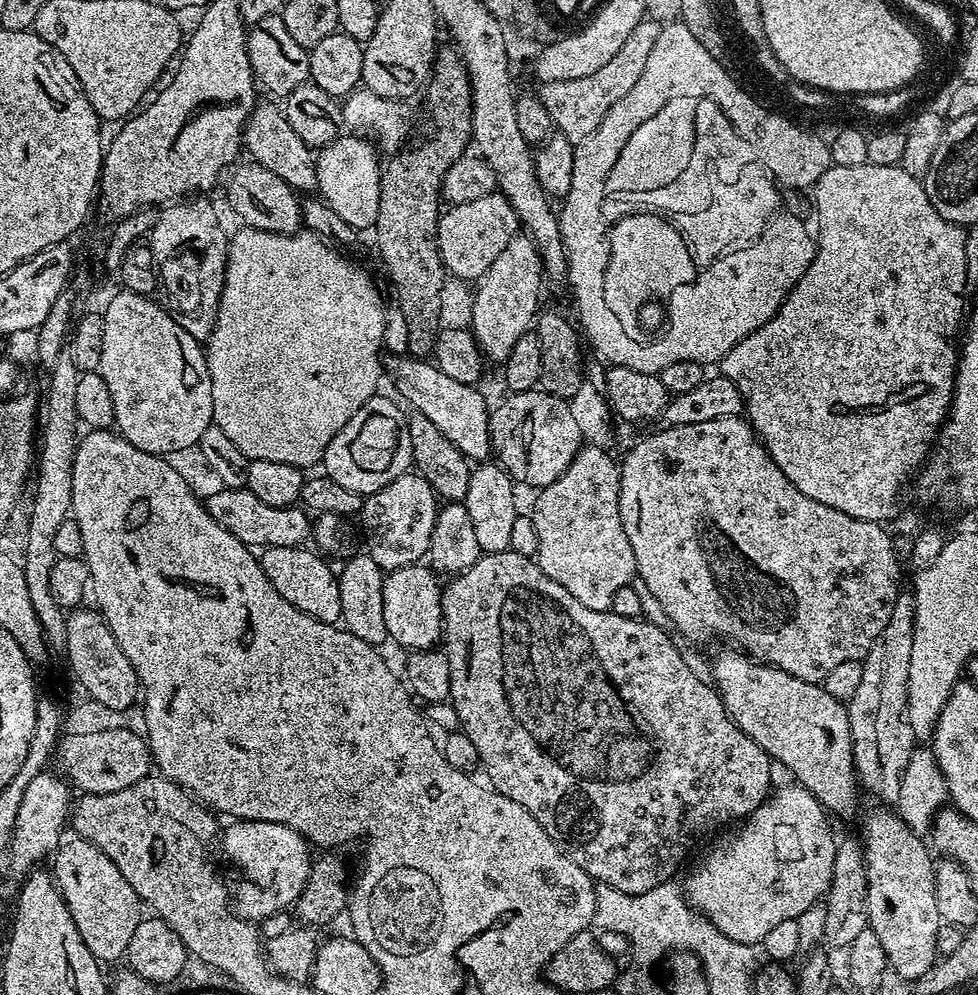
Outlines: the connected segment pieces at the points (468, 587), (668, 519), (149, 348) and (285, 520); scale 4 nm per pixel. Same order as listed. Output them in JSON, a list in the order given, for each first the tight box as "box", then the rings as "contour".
[{"box":[440,551,772,894],"contour":[[[514,551],[507,552],[489,552],[481,555],[480,559],[474,562],[474,566],[470,566],[465,572],[455,573],[451,577],[449,584],[443,585],[440,594],[440,605],[442,606],[442,614],[444,615],[444,626],[442,629],[442,648],[450,662],[450,705],[456,711],[456,716],[460,719],[459,727],[469,736],[470,742],[474,742],[474,747],[478,750],[479,767],[484,770],[487,783],[496,791],[500,792],[506,798],[510,798],[510,802],[518,802],[518,806],[525,808],[529,814],[542,826],[542,830],[546,830],[546,834],[551,838],[559,848],[578,866],[582,866],[582,870],[586,870],[586,874],[596,884],[605,884],[614,890],[622,890],[622,894],[646,894],[646,890],[654,890],[654,886],[662,886],[669,883],[673,879],[672,876],[680,868],[680,863],[688,856],[688,851],[703,838],[707,832],[715,833],[717,830],[723,829],[725,826],[731,825],[733,822],[739,822],[745,816],[749,816],[753,810],[761,804],[763,800],[767,800],[770,795],[772,784],[770,782],[770,766],[772,760],[764,751],[762,746],[758,746],[758,742],[754,742],[745,734],[741,728],[732,721],[728,715],[724,704],[720,701],[720,694],[715,687],[707,679],[699,680],[696,672],[690,665],[684,661],[684,656],[678,649],[672,645],[672,640],[659,628],[656,624],[651,624],[645,618],[624,618],[618,614],[614,614],[611,610],[603,612],[602,610],[590,610],[590,606],[582,606],[582,602],[578,602],[578,598],[574,598],[574,594],[570,594],[562,586],[558,586],[558,582],[554,582],[548,575],[540,569],[540,565],[530,556],[523,556]]]},{"box":[619,415,902,684],"contour":[[[743,415],[710,418],[710,422],[694,422],[690,426],[673,428],[664,426],[661,429],[661,432],[642,437],[625,454],[624,464],[622,460],[619,465],[620,517],[622,530],[626,530],[626,538],[630,538],[630,550],[634,550],[639,583],[649,597],[652,595],[660,603],[669,622],[688,640],[708,640],[711,636],[737,640],[741,644],[737,645],[747,655],[811,684],[820,684],[826,674],[842,662],[863,661],[870,646],[874,646],[874,638],[882,634],[882,626],[890,622],[894,602],[902,595],[900,564],[896,561],[896,548],[884,529],[887,527],[874,520],[850,518],[850,514],[842,514],[842,510],[834,510],[830,506],[822,506],[822,502],[814,502],[814,498],[806,498],[806,494],[802,494],[802,490],[798,490],[798,486],[794,486],[782,470],[778,470],[774,458],[770,458],[764,448],[763,440]]]},{"box":[99,290,214,457],"contour":[[[120,290],[105,305],[102,309],[104,325],[102,326],[102,362],[100,363],[99,374],[105,379],[107,389],[110,390],[114,424],[119,435],[130,441],[134,446],[138,446],[138,450],[146,450],[155,456],[167,457],[168,452],[184,452],[187,448],[195,449],[200,443],[202,433],[206,431],[206,426],[214,423],[212,419],[212,383],[208,373],[208,357],[201,341],[195,340],[190,334],[186,334],[186,330],[182,330],[182,326],[178,326],[175,315],[167,307],[165,307],[166,309],[159,308],[154,301],[155,299],[140,296],[137,292]]]},{"box":[206,486,310,550],"contour":[[[247,486],[242,488],[221,487],[219,491],[214,493],[209,500],[206,500],[208,512],[226,530],[230,530],[230,534],[234,534],[234,538],[238,538],[243,544],[256,550],[273,548],[274,546],[299,548],[309,539],[310,516],[303,507],[279,508],[278,506],[266,506],[266,502],[254,498],[254,494]]]}]

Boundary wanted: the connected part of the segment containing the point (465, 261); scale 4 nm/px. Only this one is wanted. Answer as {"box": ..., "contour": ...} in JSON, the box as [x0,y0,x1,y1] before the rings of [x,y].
{"box":[436,190,518,282],"contour":[[[497,190],[482,198],[474,198],[474,202],[453,204],[441,211],[436,237],[445,269],[460,280],[476,282],[482,274],[486,274],[486,270],[490,270],[490,262],[506,250],[506,242],[517,235],[518,221],[514,206],[510,206],[507,198]]]}

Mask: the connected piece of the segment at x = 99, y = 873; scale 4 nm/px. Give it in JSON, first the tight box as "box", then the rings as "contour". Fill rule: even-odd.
{"box":[50,838,142,962],"contour":[[[72,838],[69,844],[64,842],[57,847],[50,860],[50,871],[56,881],[56,889],[70,910],[74,926],[78,926],[78,934],[82,934],[82,942],[86,942],[86,950],[101,962],[116,960],[119,956],[121,959],[127,953],[130,937],[142,919],[140,896],[134,894],[134,886],[122,878],[122,870],[118,870],[118,866],[114,866],[98,846]]]}

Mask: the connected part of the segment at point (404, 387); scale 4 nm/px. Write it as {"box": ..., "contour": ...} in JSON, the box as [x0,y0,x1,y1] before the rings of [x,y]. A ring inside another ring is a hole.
{"box":[392,354,492,461],"contour":[[[407,354],[401,356],[401,360],[392,364],[392,380],[396,383],[397,392],[395,395],[409,409],[426,414],[426,418],[430,418],[430,422],[434,422],[434,426],[438,426],[438,430],[442,430],[442,434],[446,434],[446,438],[450,438],[450,442],[454,442],[454,446],[458,446],[458,450],[469,461],[487,461],[492,452],[488,429],[490,404],[484,401],[479,387],[463,384],[442,374],[442,370],[427,359]]]}

